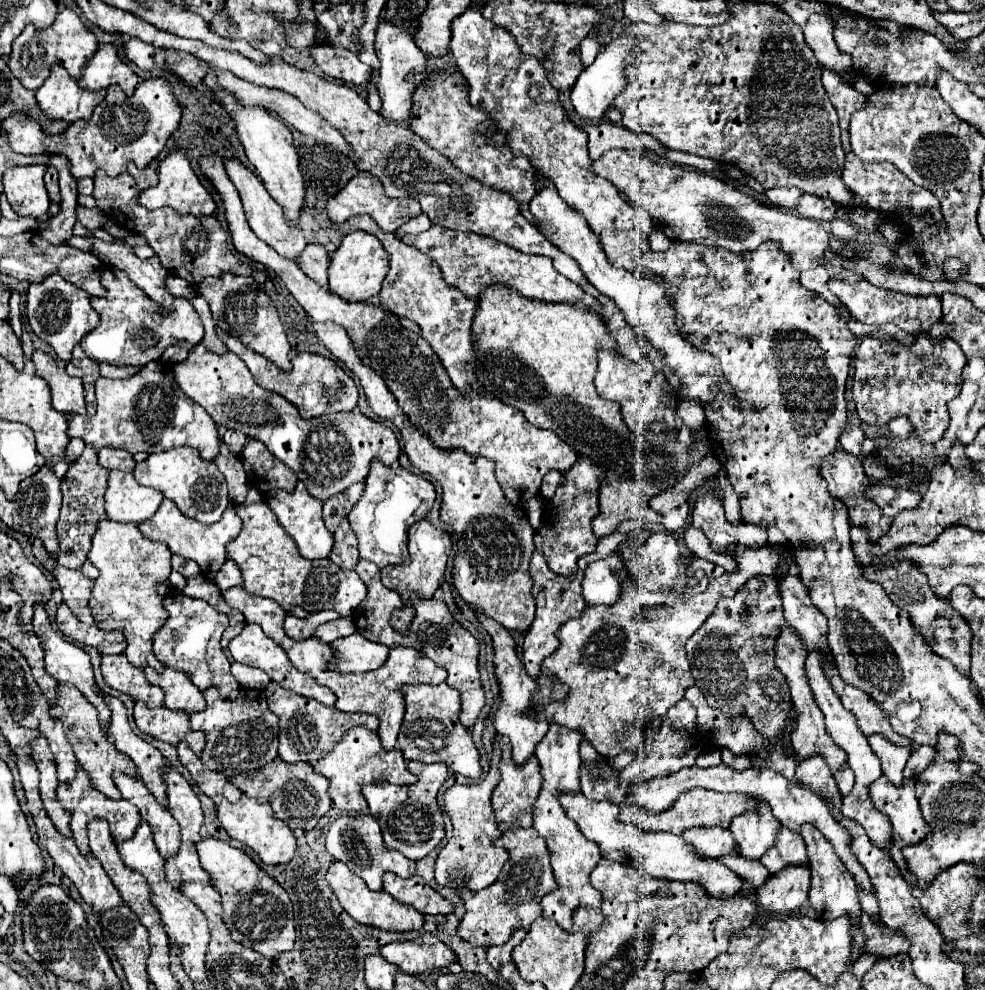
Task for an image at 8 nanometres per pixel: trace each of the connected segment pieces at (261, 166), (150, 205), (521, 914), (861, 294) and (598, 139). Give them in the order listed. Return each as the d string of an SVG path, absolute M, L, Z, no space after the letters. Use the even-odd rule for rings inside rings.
M208 69L208 73L204 75L204 85L212 91L214 99L222 105L224 111L228 111L228 115L236 123L236 131L238 131L238 137L244 145L246 157L252 163L252 167L256 169L262 183L266 185L268 193L284 207L286 217L296 223L298 217L300 217L300 209L304 205L304 181L302 181L302 173L300 173L300 167L298 167L298 155L296 155L296 149L292 145L290 129L280 119L274 119L260 105L254 105L254 107L252 105L250 107L240 105L236 101L236 97L232 97L232 93L228 93L226 89L222 89L218 85L218 77L212 69Z
M178 147L170 155L166 155L158 165L158 177L160 177L160 181L156 187L150 187L140 193L140 205L144 205L146 209L160 209L164 205L168 205L182 215L196 215L198 217L198 215L212 215L214 213L216 203L214 203L212 195L208 193L208 189L198 179L198 175L194 173L190 159L188 159L188 149Z
M530 827L506 831L496 843L506 847L506 851L510 853L510 859L506 861L498 881L478 893L470 893L468 889L456 891L466 903L466 915L458 927L458 935L472 945L482 947L502 945L516 929L528 929L528 925L542 915L542 897L556 889L548 849L536 829Z
M840 271L838 275L830 277L828 287L834 295L840 297L840 301L848 307L848 311L852 315L856 315L862 323L874 323L874 325L894 323L902 331L908 331L912 335L920 335L920 333L928 331L934 323L942 321L942 315L944 315L940 299L922 299L922 297L882 289L882 287L868 283L864 277L856 277L856 273L848 273L848 271Z
M600 123L600 125L582 125L580 129L588 135L588 149L590 149L592 161L598 161L600 155L604 155L608 149L614 149L614 147L636 147L636 151L652 151L660 157L670 155L670 149L666 149L664 145L658 145L654 137L632 133L622 125Z

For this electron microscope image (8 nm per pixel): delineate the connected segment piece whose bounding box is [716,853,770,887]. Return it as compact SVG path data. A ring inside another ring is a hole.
M736 853L724 855L716 859L720 861L720 863L726 865L726 867L730 867L732 871L736 871L740 877L744 877L746 883L750 883L750 885L754 885L754 887L764 885L764 883L768 881L768 877L770 877L768 869L764 869L764 867L760 865L760 861L744 859L744 857L736 855Z

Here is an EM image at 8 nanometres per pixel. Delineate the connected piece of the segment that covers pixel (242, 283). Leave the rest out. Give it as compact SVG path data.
M224 273L220 277L206 277L202 281L202 285L196 289L208 301L214 323L224 333L240 339L248 349L274 361L280 369L290 371L290 357L288 357L290 343L288 343L286 331L282 327L282 321L278 317L278 311L276 311L272 299L256 285L256 281L252 277Z

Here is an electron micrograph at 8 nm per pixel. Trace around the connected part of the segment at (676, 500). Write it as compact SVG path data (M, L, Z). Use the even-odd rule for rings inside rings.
M708 453L706 459L698 467L690 469L680 483L650 499L652 509L662 515L662 525L668 531L680 531L686 527L694 489L698 489L704 481L712 479L718 471L720 471L718 459L712 453Z

